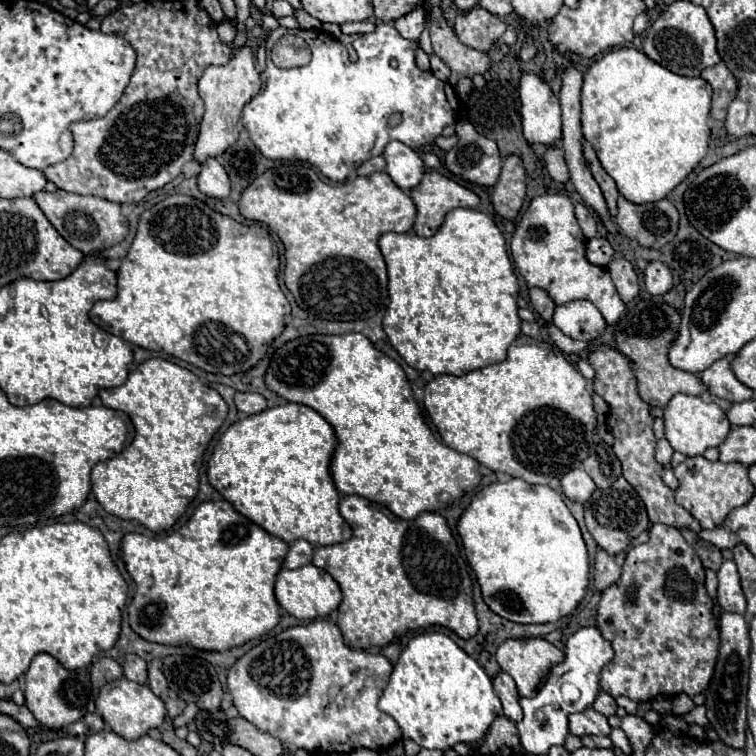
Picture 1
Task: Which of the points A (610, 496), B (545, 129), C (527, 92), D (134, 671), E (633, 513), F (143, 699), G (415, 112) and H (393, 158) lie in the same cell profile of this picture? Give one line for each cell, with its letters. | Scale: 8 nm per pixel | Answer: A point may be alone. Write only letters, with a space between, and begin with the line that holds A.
A E
B C
D
F
G
H

